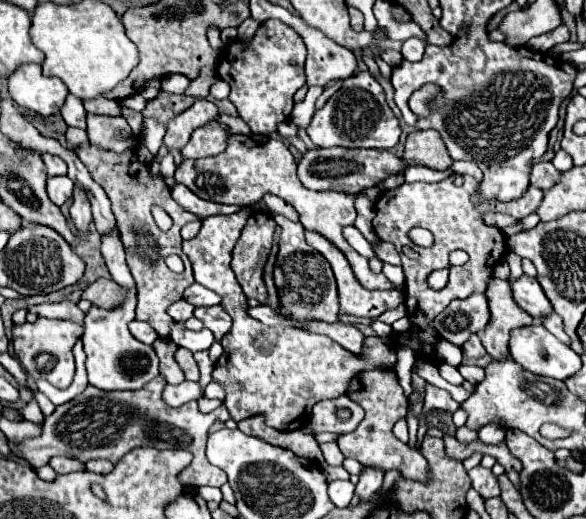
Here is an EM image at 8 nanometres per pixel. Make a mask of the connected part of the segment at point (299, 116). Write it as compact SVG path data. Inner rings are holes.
M311 86L309 92L307 92L307 96L305 96L305 100L299 102L299 104L295 104L295 108L293 108L293 112L291 112L291 120L293 120L299 128L303 128L303 130L309 128L309 124L311 124L311 120L313 120L313 114L315 114L315 102L317 102L317 98L319 98L321 92L323 92L323 88Z

